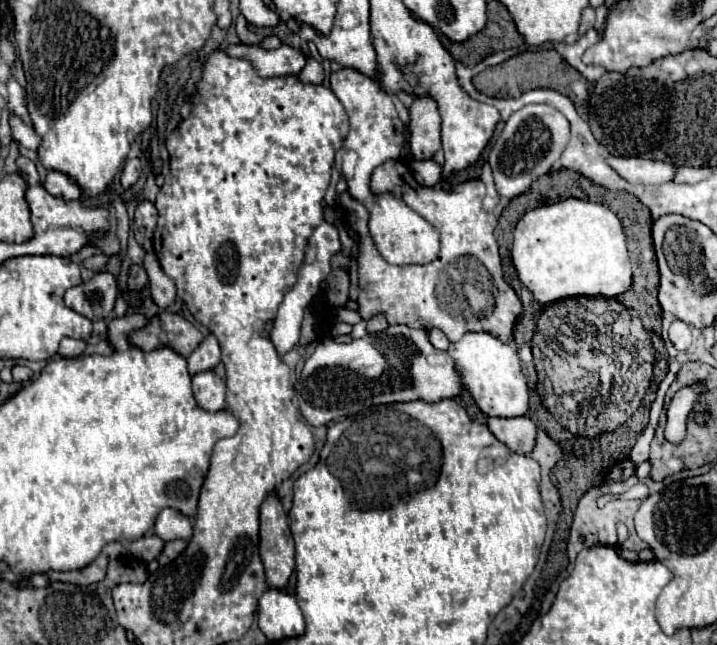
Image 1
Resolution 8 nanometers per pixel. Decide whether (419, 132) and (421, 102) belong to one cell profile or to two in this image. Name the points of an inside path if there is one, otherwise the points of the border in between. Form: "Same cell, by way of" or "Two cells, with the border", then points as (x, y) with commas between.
Same cell, by way of (415, 117)

